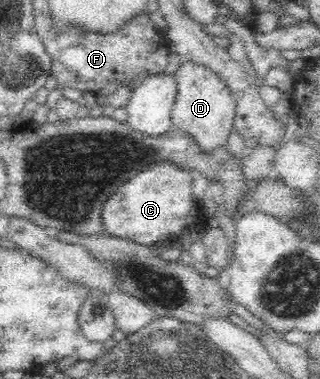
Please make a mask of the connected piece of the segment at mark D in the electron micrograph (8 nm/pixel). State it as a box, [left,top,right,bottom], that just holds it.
[171,61,236,155]

